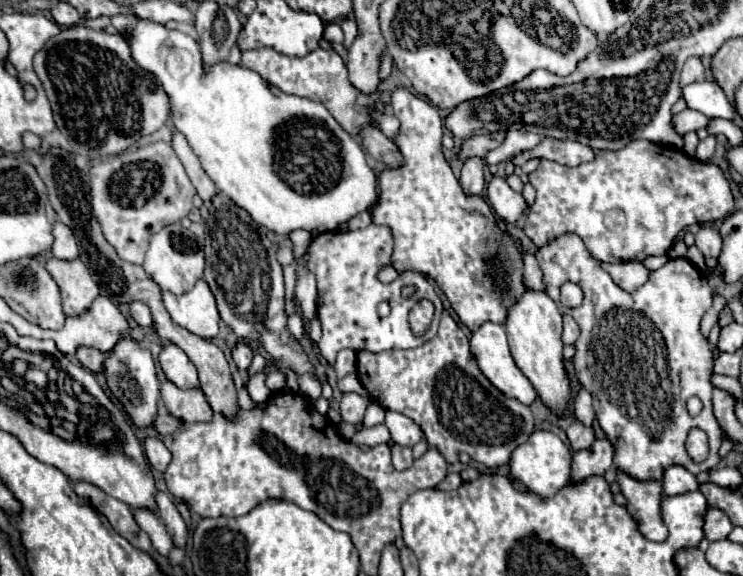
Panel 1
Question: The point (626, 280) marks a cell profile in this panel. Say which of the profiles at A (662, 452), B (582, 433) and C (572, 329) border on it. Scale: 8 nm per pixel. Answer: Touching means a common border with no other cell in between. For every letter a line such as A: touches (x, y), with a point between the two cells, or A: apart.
A: touches (618, 284)
B: apart
C: apart

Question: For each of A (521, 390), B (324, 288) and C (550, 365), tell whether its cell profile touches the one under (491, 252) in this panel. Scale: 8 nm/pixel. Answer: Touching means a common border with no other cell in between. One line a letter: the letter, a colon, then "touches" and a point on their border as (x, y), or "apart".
A: touches (486, 322)
B: touches (392, 237)
C: touches (513, 303)

